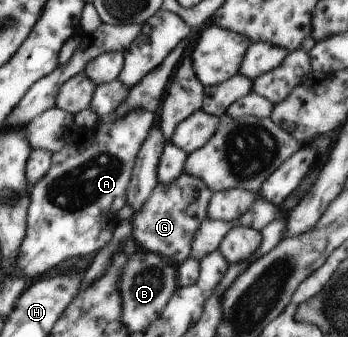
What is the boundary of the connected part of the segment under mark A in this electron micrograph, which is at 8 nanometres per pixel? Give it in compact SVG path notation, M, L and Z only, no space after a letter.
M136 109L126 113L122 119L110 123L97 123L96 133L86 137L79 144L68 142L51 158L51 167L45 177L38 181L29 192L27 227L20 249L18 249L18 273L28 282L34 277L44 277L50 269L72 257L92 255L101 251L107 244L114 229L119 225L118 213L127 204L127 190L132 179L133 169L142 143L148 137L148 131L157 123L156 113Z

